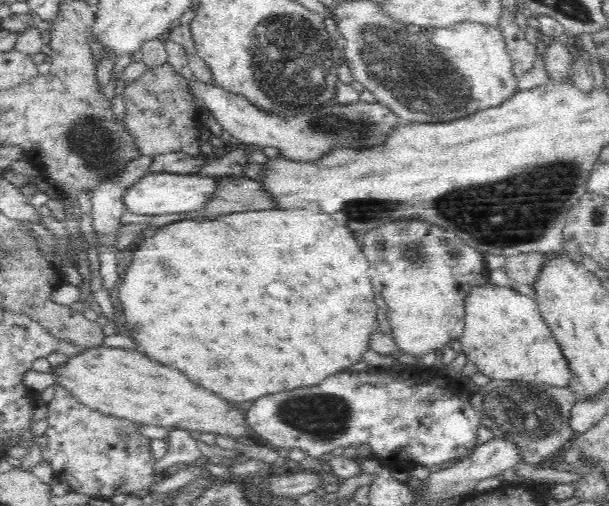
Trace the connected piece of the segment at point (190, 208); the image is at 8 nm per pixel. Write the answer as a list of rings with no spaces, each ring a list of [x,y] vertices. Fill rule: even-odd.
[[[147,173],[144,178],[128,189],[123,198],[125,209],[136,216],[163,216],[164,214],[184,214],[194,212],[204,206],[206,199],[214,190],[214,178],[198,178],[195,174],[152,174]]]

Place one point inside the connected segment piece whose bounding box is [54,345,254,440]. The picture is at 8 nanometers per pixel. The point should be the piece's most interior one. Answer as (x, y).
(123, 383)

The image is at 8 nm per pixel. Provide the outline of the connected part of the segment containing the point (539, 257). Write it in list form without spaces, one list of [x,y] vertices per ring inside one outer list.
[[[542,251],[510,255],[505,257],[502,269],[511,282],[518,281],[532,286],[533,280],[546,257],[547,254]]]

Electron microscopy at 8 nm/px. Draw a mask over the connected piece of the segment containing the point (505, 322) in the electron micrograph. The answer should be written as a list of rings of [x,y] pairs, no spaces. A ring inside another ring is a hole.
[[[492,284],[476,288],[466,300],[466,324],[459,338],[462,354],[474,363],[480,374],[491,380],[525,382],[574,391],[580,383],[568,357],[539,313],[531,296],[518,294],[510,286]]]

